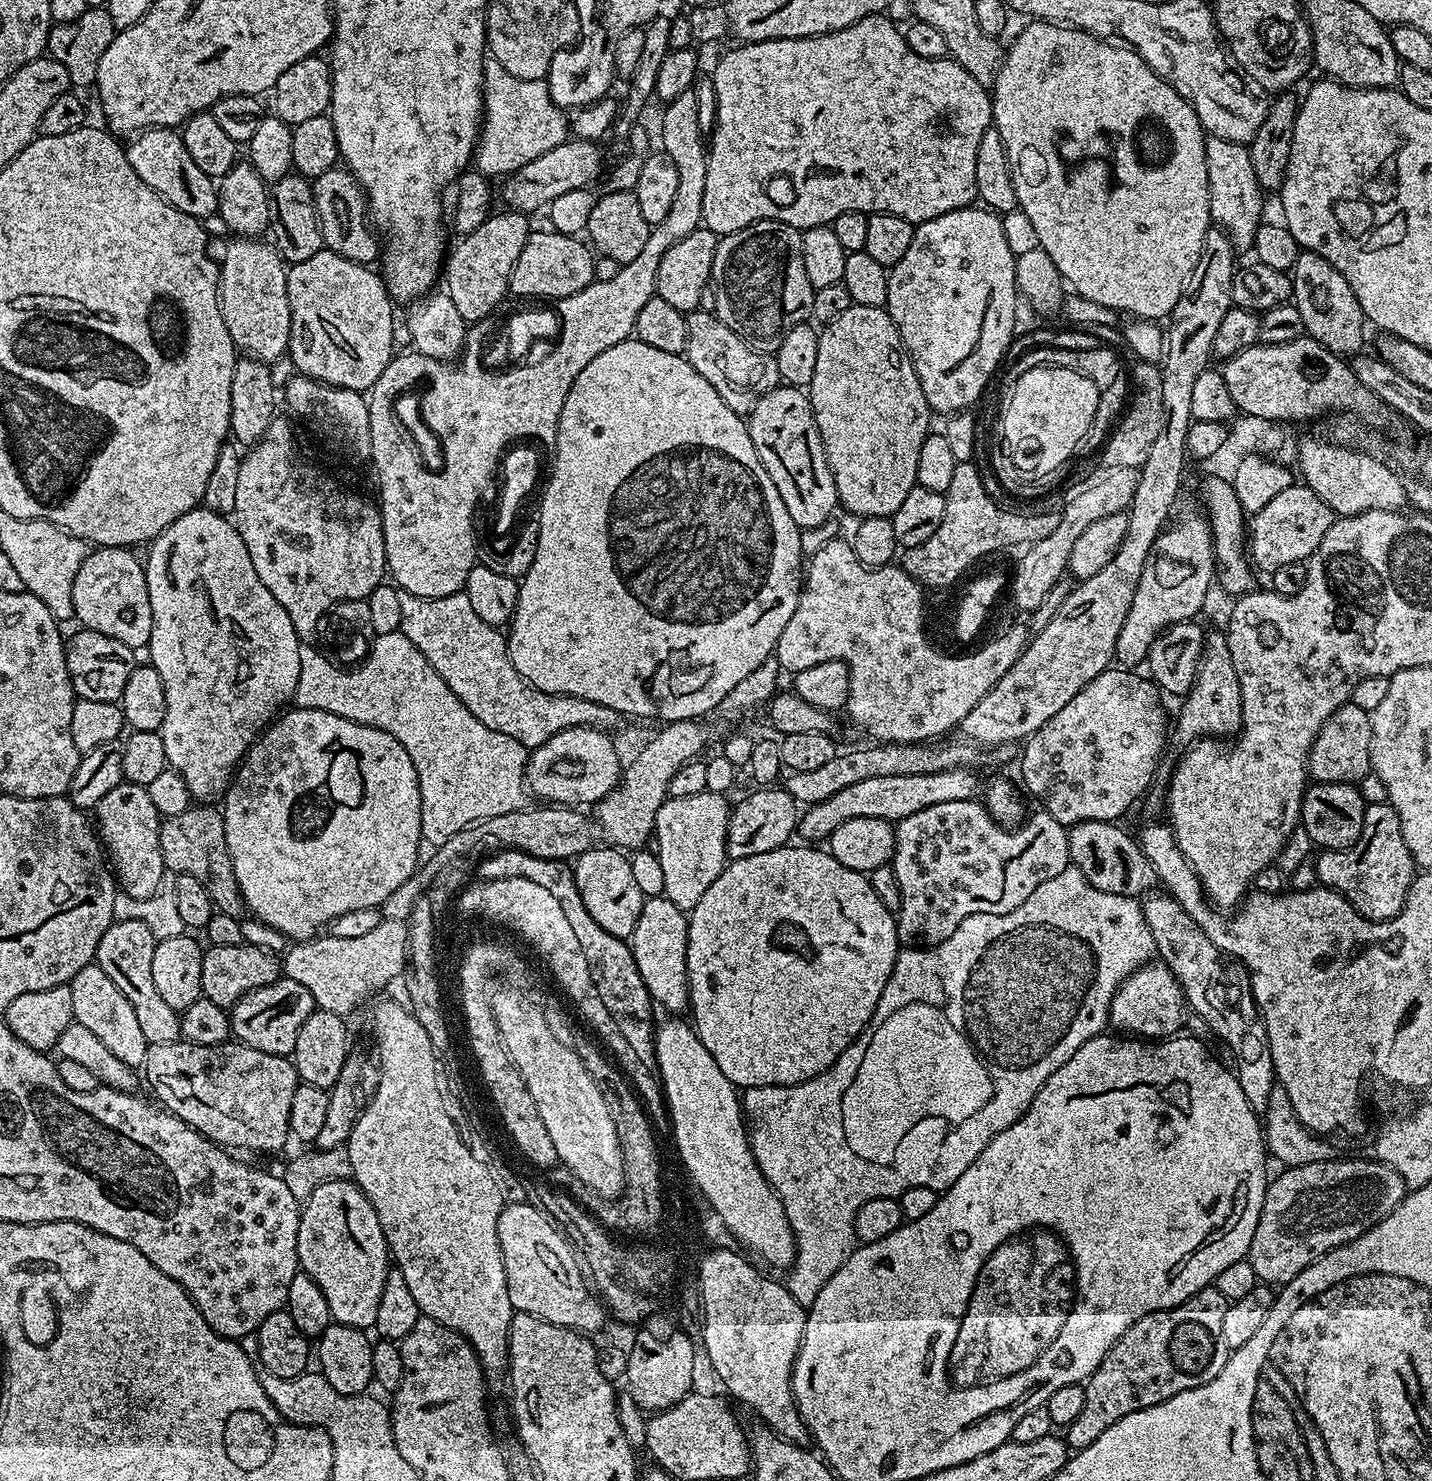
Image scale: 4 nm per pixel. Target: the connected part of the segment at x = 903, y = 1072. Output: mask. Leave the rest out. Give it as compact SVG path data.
M1070 866L1066 870L1062 870L1062 874L1050 878L1050 882L1042 882L1042 886L1038 886L1038 890L1034 890L1034 894L1030 894L1030 898L1026 898L1026 902L1022 902L1022 906L1018 906L1006 914L974 914L970 918L963 920L958 926L958 930L954 930L954 934L950 934L950 938L946 938L941 944L933 944L928 947L908 946L897 952L896 965L890 974L890 978L886 982L886 990L882 990L882 998L878 998L878 1006L874 1010L870 1022L864 1027L863 1032L852 1041L851 1046L836 1059L834 1066L830 1066L822 1074L818 1074L814 1078L810 1078L801 1084L747 1089L742 1096L742 1111L746 1117L747 1123L750 1125L752 1153L758 1162L758 1166L762 1170L762 1174L766 1178L766 1182L773 1190L775 1190L777 1198L782 1202L782 1206L786 1210L786 1218L790 1222L792 1233L796 1239L796 1260L792 1264L790 1271L787 1273L787 1276L789 1276L786 1278L786 1285L790 1294L793 1295L797 1302L800 1303L805 1310L811 1308L814 1298L818 1298L822 1286L826 1286L826 1282L830 1282L830 1278L834 1278L834 1274L850 1258L850 1254L854 1250L854 1245L857 1243L856 1231L854 1230L854 1218L863 1204L870 1202L874 1198L882 1198L883 1196L899 1198L904 1191L910 1190L911 1187L929 1187L930 1190L941 1193L945 1188L949 1188L954 1182L958 1182L958 1178L966 1170L966 1166L970 1166L970 1162L974 1162L974 1158L978 1158L978 1154L982 1154L982 1150L986 1150L988 1143L998 1134L1002 1134L1002 1130L1006 1130L1006 1126L1014 1126L1014 1122L1018 1122L1018 1118L1022 1118L1022 1114L1028 1109L1030 1102L1034 1102L1034 1098L1038 1094L1040 1087L1046 1082L1046 1078L1050 1078L1050 1074L1054 1074L1054 1070L1058 1070L1058 1066L1062 1066L1062 1062L1069 1060L1074 1054L1074 1050L1078 1050L1078 1046L1090 1042L1090 1038L1101 1035L1101 1033L1109 1027L1110 1021L1108 1018L1108 1011L1112 1005L1114 994L1120 989L1122 982L1126 977L1130 974L1134 974L1139 968L1143 968L1144 965L1149 963L1155 956L1156 943L1150 934L1150 926L1146 924L1141 901L1131 896L1106 894L1106 890L1098 890L1094 886L1090 886L1090 882L1086 882L1082 870Z

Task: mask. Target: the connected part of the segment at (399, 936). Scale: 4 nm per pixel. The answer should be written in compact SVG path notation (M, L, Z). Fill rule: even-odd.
M381 919L379 923L369 932L360 932L357 936L320 934L310 940L293 943L292 949L282 956L283 975L306 986L319 1011L351 1017L351 1012L363 1000L371 1001L380 994L375 992L382 991L400 975L403 977L410 960L409 925L403 920Z

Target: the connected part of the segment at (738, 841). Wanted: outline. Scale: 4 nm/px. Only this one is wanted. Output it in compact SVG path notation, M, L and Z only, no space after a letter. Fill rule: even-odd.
M760 786L757 792L745 800L735 801L728 818L726 850L728 860L750 858L754 854L766 854L775 848L785 847L798 828L798 805L782 786Z

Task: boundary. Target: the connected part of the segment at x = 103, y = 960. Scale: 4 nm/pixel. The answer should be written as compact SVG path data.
M116 920L102 934L102 942L98 942L95 964L106 973L106 978L126 994L126 1002L134 1006L134 1015L138 1018L138 1027L149 1044L169 1044L180 1040L180 1012L172 1008L158 995L154 987L154 950L156 938L146 922Z

